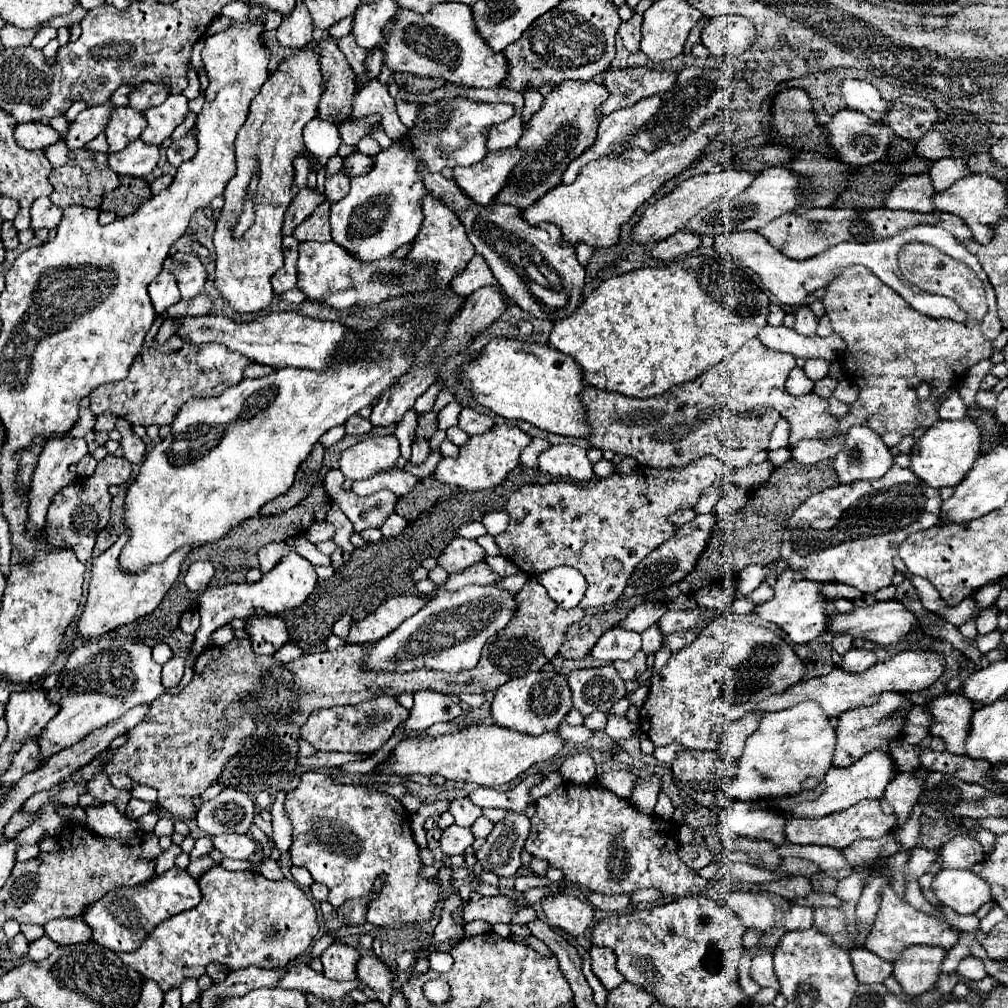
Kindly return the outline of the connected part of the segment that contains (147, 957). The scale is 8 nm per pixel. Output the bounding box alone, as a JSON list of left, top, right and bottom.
[117,866,317,990]

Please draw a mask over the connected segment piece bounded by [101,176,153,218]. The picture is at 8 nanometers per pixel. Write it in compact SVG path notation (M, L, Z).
M121 176L121 186L115 192L107 192L103 196L101 210L115 212L119 218L133 214L137 206L145 200L149 200L153 194L149 190L149 184L143 178L127 178Z

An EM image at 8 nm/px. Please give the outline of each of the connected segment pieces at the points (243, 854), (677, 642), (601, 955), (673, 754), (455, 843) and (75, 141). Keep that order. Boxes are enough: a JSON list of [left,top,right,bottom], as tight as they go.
[[213,834,257,860],[663,630,697,652],[591,946,625,990],[653,744,685,766],[439,824,475,856],[65,102,115,150]]

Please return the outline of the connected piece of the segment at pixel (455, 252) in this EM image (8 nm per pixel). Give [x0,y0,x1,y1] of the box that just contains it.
[407,196,475,288]

